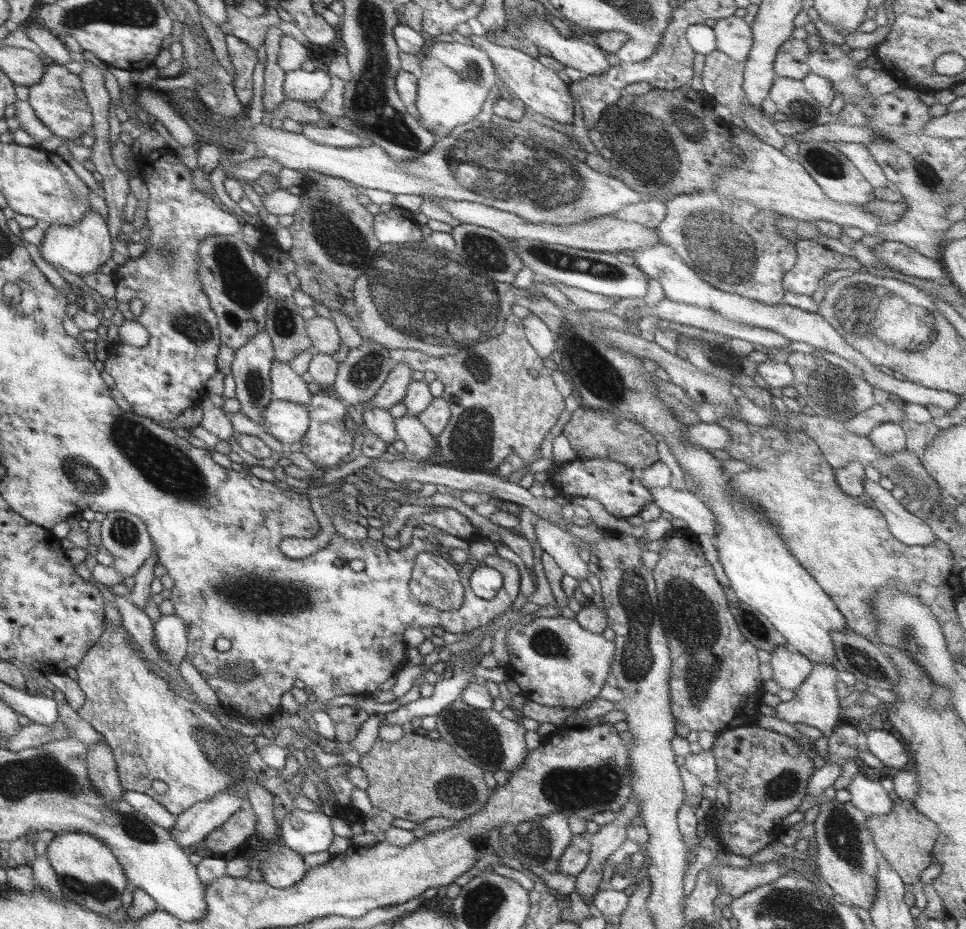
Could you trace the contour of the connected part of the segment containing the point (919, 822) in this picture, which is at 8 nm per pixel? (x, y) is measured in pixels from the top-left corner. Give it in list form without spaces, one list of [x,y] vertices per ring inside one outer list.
[[[893,802],[893,808],[887,814],[869,816],[867,830],[873,838],[875,850],[905,884],[917,884],[921,872],[933,864],[933,846],[939,836],[939,828],[935,822],[919,814],[911,802]]]

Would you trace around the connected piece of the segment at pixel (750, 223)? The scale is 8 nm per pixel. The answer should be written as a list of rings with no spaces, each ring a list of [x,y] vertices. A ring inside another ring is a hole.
[[[713,192],[703,194],[687,194],[675,196],[665,204],[665,218],[655,228],[663,246],[669,246],[687,266],[693,268],[707,284],[723,290],[733,292],[743,298],[751,298],[769,306],[777,306],[785,294],[783,288],[783,274],[789,272],[795,264],[795,244],[783,236],[779,236],[773,228],[773,220],[777,214],[761,212],[751,204],[721,198]]]

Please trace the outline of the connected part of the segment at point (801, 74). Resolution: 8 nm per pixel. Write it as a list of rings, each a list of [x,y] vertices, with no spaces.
[[[789,38],[775,54],[775,62],[773,62],[775,76],[801,82],[809,74],[807,56],[809,56],[807,44],[803,40]]]

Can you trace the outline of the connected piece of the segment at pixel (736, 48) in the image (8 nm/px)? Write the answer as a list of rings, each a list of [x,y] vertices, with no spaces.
[[[719,18],[713,26],[715,34],[715,50],[727,54],[735,62],[745,62],[753,44],[751,28],[743,22],[743,18]]]

